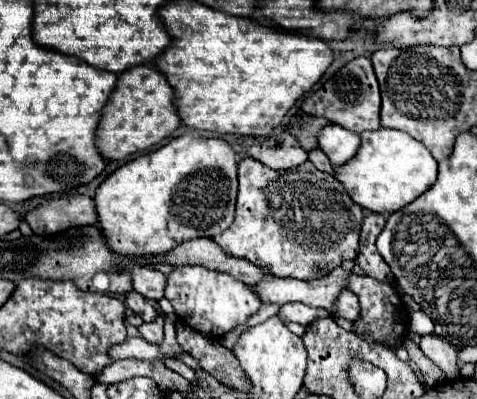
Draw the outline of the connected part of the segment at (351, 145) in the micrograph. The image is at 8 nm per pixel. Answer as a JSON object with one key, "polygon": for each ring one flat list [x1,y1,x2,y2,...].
{"polygon":[[327,124,319,134,319,148,327,154,333,166,343,166,345,162,349,162,357,154,359,146,361,146,359,134,353,134,343,126]]}

